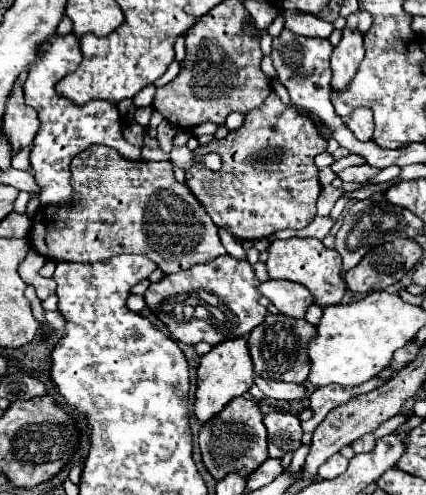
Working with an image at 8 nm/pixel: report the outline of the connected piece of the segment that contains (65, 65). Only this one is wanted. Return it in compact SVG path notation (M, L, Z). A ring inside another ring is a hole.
M52 34L46 42L42 42L42 48L38 50L38 58L30 66L32 72L28 72L28 78L24 82L26 104L38 112L38 120L40 120L40 128L32 142L30 164L32 164L36 180L42 188L42 196L40 196L42 204L60 204L60 202L72 200L68 160L76 158L80 152L88 150L94 144L116 148L124 158L140 160L140 148L128 144L122 136L124 122L114 104L108 104L108 102L74 104L70 100L56 96L56 92L54 92L56 82L60 78L64 78L66 74L74 72L78 68L80 60L82 60L82 52L80 52L78 36Z

